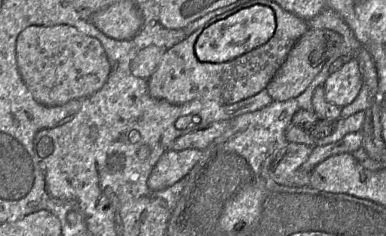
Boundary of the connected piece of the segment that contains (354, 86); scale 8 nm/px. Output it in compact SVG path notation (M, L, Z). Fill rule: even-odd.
M355 57L344 63L337 71L326 79L324 97L339 107L344 107L354 101L362 87L362 76Z

